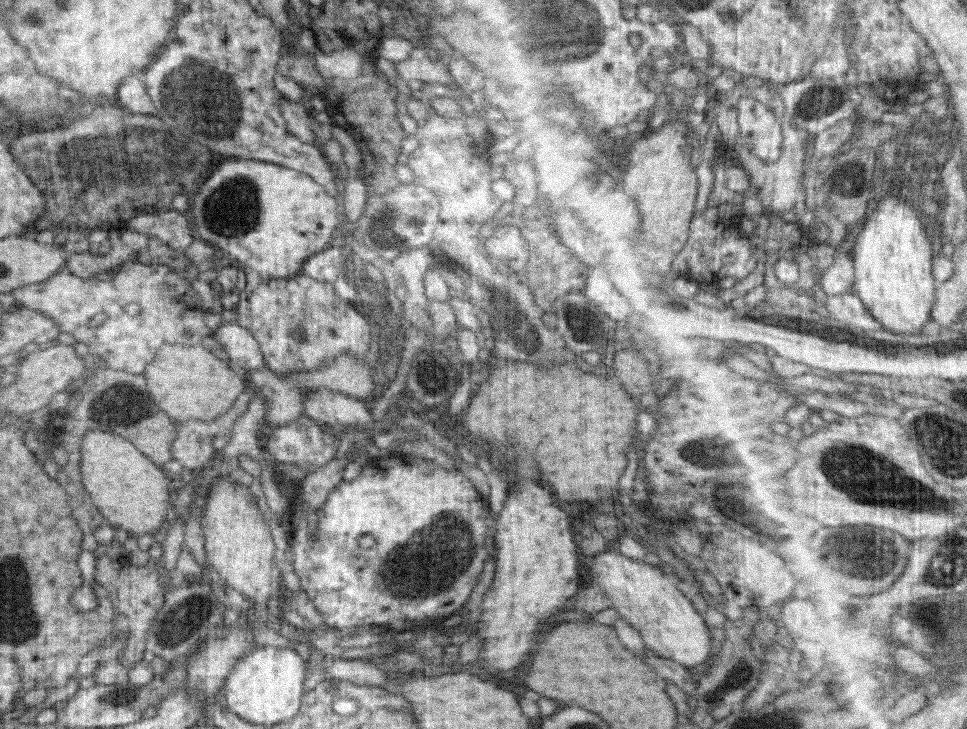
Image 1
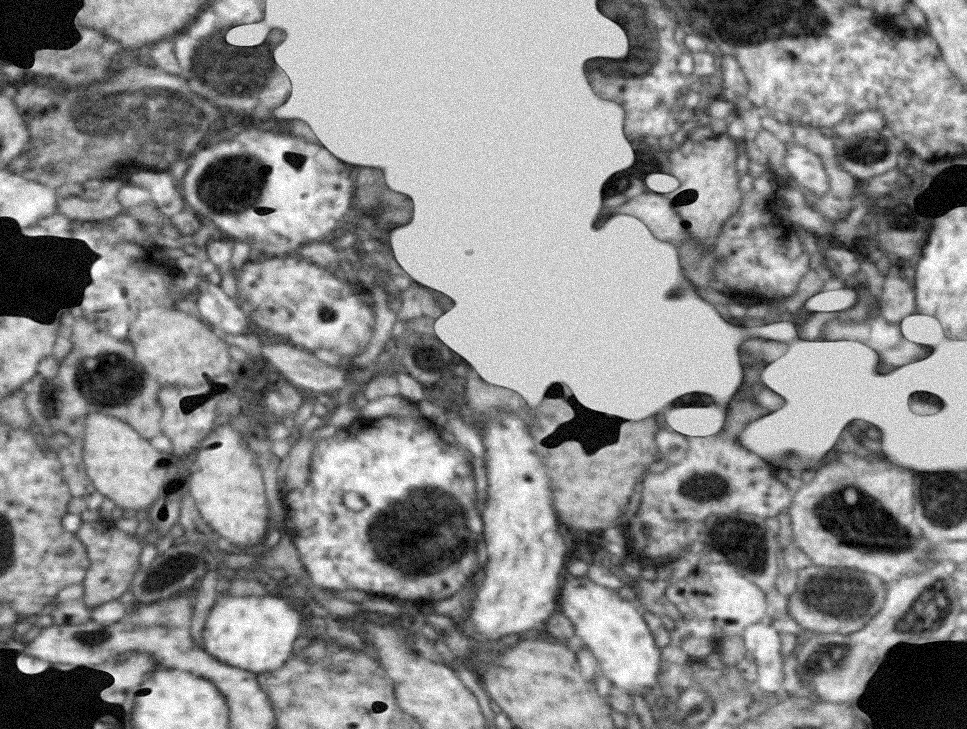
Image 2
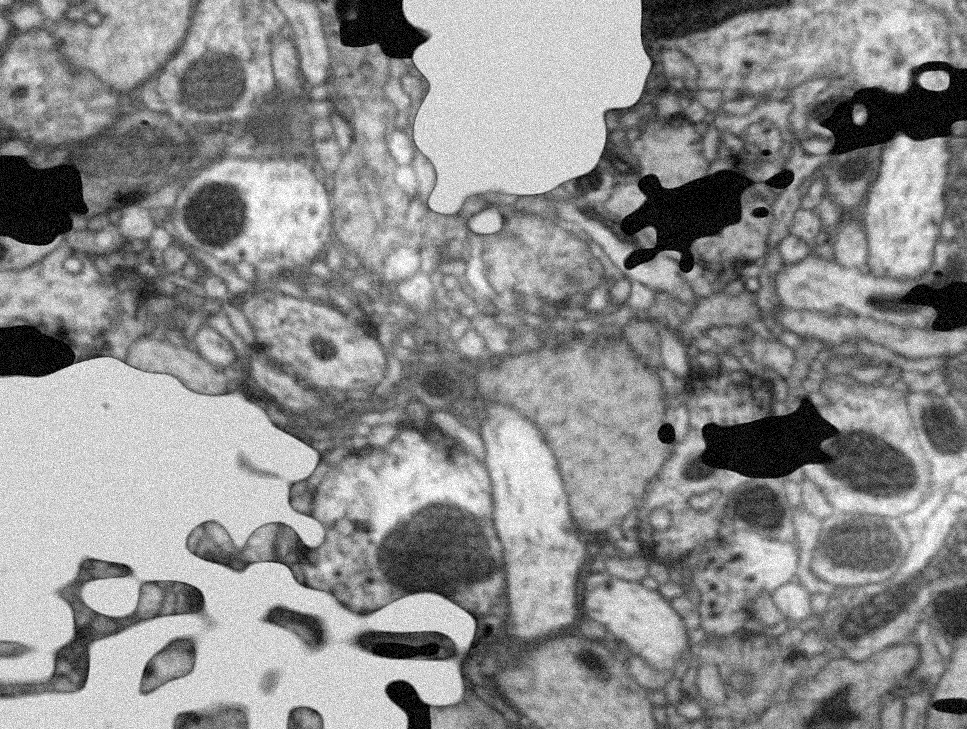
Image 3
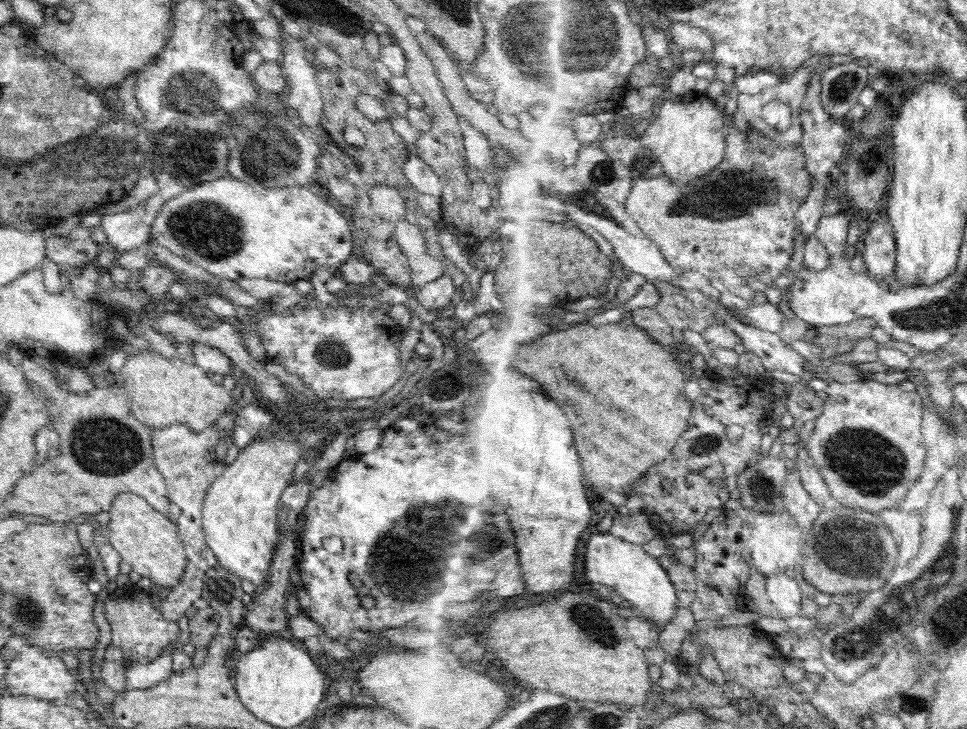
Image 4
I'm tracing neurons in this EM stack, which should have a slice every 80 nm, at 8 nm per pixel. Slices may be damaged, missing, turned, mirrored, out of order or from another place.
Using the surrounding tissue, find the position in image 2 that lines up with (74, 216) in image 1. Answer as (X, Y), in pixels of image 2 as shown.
(69, 162)

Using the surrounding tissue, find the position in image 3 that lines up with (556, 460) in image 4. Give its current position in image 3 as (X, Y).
(550, 493)

